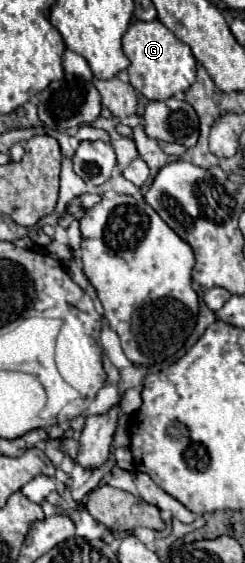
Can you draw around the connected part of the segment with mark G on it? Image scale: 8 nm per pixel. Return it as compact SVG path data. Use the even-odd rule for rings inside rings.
M134 21L122 37L124 53L130 59L128 75L136 91L150 101L164 101L178 91L186 91L196 81L196 59L186 43L182 43L166 25L156 21Z

